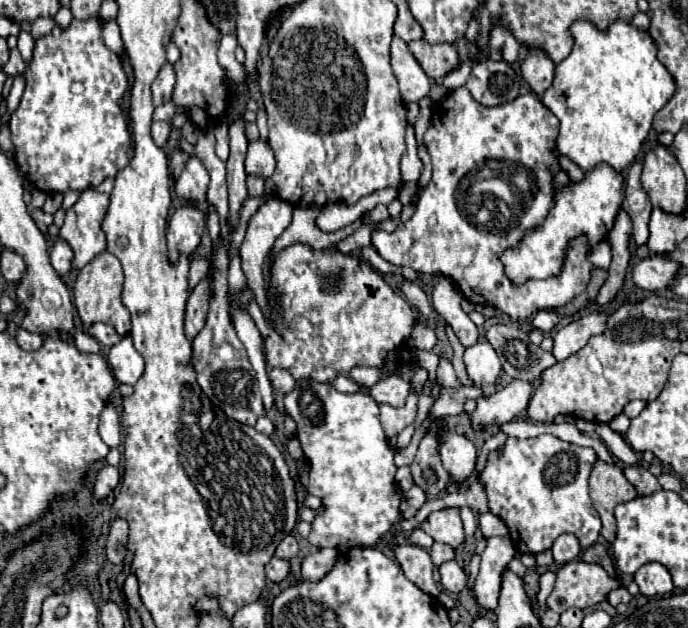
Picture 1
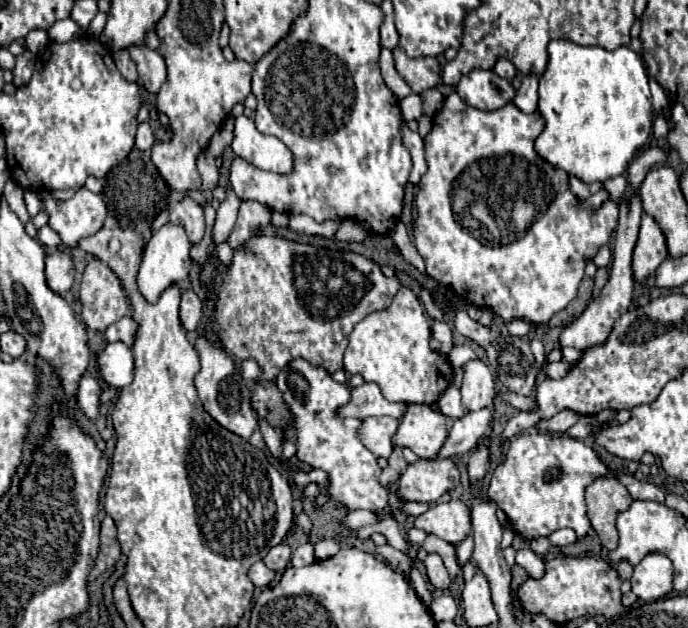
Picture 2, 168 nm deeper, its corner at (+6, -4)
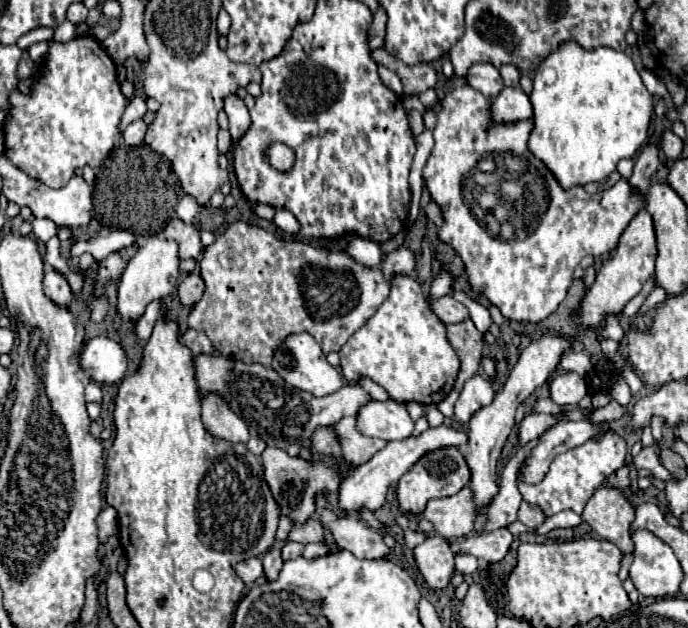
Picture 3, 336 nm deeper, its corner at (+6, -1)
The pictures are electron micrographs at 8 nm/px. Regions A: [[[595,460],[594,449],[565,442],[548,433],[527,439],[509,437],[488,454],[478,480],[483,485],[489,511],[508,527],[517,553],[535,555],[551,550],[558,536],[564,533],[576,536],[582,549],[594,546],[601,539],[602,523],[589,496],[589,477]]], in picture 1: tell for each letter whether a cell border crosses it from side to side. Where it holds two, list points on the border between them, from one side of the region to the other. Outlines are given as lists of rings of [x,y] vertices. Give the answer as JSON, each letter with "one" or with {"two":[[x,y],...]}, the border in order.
{"A":"one"}

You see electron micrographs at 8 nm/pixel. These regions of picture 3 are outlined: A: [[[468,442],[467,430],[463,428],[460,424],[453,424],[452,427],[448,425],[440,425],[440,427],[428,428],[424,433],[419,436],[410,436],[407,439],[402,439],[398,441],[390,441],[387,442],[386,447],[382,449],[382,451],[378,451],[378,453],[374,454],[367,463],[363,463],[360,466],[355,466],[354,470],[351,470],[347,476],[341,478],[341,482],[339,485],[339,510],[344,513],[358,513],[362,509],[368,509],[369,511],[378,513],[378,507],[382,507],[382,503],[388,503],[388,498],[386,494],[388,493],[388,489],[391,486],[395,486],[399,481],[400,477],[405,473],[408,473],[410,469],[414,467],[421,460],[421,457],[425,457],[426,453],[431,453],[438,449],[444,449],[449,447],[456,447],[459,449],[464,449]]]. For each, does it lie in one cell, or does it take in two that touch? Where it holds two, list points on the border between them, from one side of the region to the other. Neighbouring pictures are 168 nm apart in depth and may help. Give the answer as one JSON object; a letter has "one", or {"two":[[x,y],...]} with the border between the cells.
{"A":"one"}

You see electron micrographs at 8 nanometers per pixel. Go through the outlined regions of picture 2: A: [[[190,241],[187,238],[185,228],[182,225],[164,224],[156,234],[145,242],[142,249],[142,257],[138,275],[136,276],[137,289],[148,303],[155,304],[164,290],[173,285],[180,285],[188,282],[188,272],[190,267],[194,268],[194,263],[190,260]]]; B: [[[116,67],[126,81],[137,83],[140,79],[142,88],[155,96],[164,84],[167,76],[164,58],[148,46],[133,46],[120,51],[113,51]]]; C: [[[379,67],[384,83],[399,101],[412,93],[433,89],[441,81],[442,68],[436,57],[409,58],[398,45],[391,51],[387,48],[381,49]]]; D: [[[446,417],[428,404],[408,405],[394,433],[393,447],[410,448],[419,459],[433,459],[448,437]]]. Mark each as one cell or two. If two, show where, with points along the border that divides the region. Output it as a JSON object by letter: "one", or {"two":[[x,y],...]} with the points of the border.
{"A":"one","B":{"two":[[125,48],[133,63],[140,78]]},"C":{"two":[[391,51],[395,70],[413,92]]},"D":"one"}

